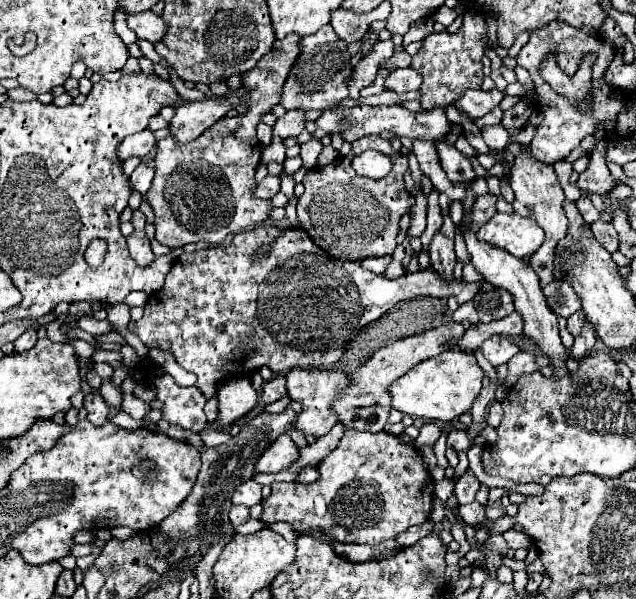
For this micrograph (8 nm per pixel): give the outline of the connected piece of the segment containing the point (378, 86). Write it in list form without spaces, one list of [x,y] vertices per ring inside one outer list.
[[[378,67],[378,75],[376,75],[376,79],[372,81],[372,85],[364,87],[364,89],[360,91],[360,95],[362,95],[362,97],[368,97],[368,95],[376,95],[376,93],[384,93],[384,91],[388,91],[388,89],[386,89],[386,77],[388,77],[390,71],[392,71],[392,69]]]

